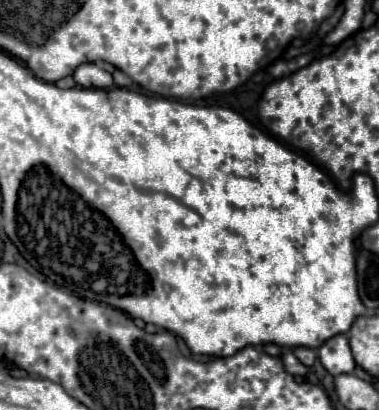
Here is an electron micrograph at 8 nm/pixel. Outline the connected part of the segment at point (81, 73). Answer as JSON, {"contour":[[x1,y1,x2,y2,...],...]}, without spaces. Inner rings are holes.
{"contour":[[82,64,78,70,74,70,74,80,84,88,110,88,112,74,96,64]]}

